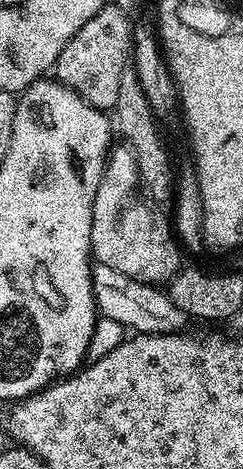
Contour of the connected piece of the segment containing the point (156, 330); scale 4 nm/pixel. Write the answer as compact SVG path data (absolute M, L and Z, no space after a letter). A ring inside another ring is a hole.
M99 263L92 265L93 269L93 297L97 303L98 313L117 324L122 324L133 334L147 336L168 336L182 331L181 328L187 323L187 317L166 291L160 287L144 284L111 266L103 266Z

